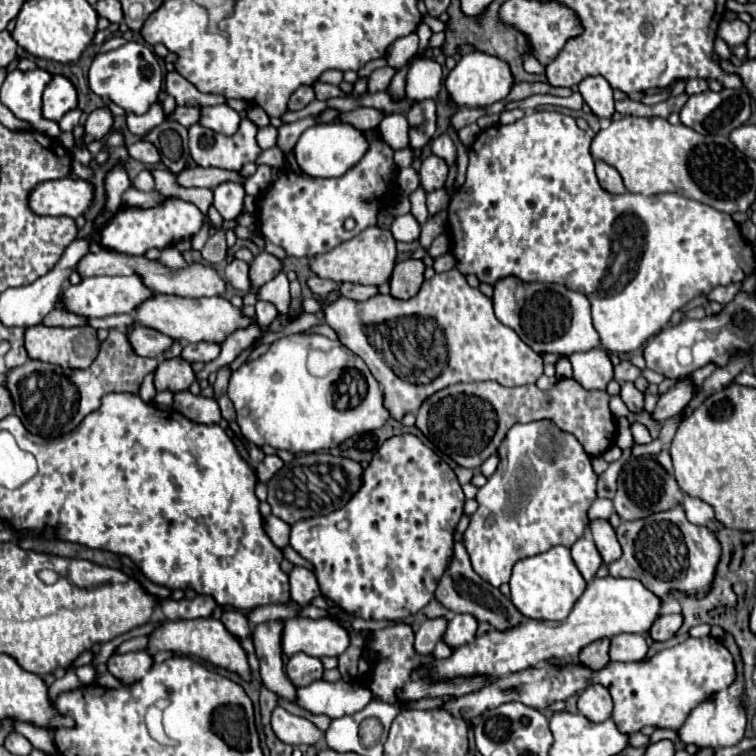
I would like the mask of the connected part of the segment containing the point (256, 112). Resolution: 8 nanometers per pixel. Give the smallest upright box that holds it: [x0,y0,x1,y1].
[247,105,271,127]

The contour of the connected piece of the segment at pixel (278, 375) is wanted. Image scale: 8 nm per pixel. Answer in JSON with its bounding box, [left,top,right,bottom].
[227,335,391,453]

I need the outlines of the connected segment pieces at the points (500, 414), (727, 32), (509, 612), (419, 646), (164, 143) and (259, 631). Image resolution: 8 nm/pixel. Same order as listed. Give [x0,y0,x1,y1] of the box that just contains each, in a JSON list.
[[417,379,617,469],[717,21,749,47],[435,541,527,629],[413,619,447,653],[143,121,187,175],[253,621,295,701]]

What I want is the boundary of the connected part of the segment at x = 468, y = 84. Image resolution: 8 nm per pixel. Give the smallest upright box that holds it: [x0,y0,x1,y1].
[445,51,515,107]

